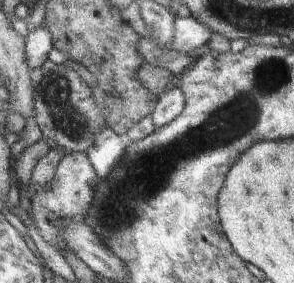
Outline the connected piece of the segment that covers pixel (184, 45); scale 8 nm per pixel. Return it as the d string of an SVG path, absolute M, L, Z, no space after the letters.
M179 17L175 25L175 46L173 49L179 52L195 52L201 46L209 44L213 38L214 30L211 30L205 22L195 17Z

